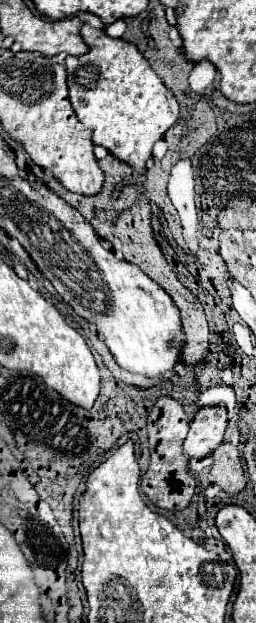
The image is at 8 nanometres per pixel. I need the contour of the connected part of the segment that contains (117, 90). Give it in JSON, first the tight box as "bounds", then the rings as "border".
{"bounds":[65,24,179,174],"border":[[[83,24],[81,36],[89,46],[89,52],[83,56],[67,56],[65,68],[67,68],[67,86],[69,86],[69,100],[73,104],[73,110],[83,126],[93,128],[93,144],[107,148],[115,158],[135,168],[139,174],[143,174],[147,168],[147,160],[151,158],[151,148],[157,140],[163,138],[163,134],[177,122],[179,118],[179,104],[169,88],[161,82],[161,78],[153,72],[149,62],[143,58],[143,54],[137,50],[135,44],[125,40],[109,38],[103,30],[91,28],[89,24]]]}

